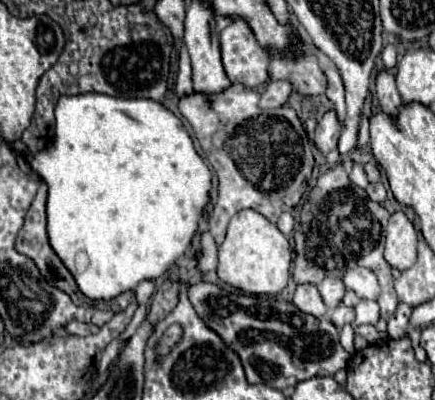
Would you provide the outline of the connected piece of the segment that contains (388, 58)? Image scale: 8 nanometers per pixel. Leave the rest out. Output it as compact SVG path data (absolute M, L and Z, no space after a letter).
M387 45L384 47L381 52L381 57L387 70L394 68L397 63L397 52L395 45Z

